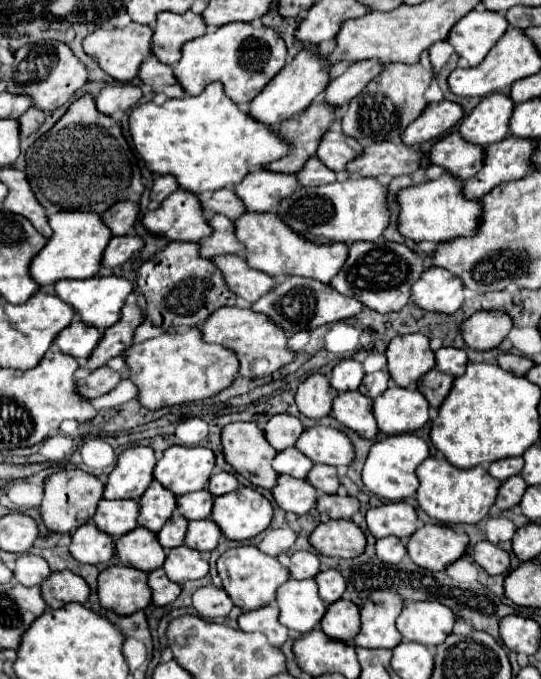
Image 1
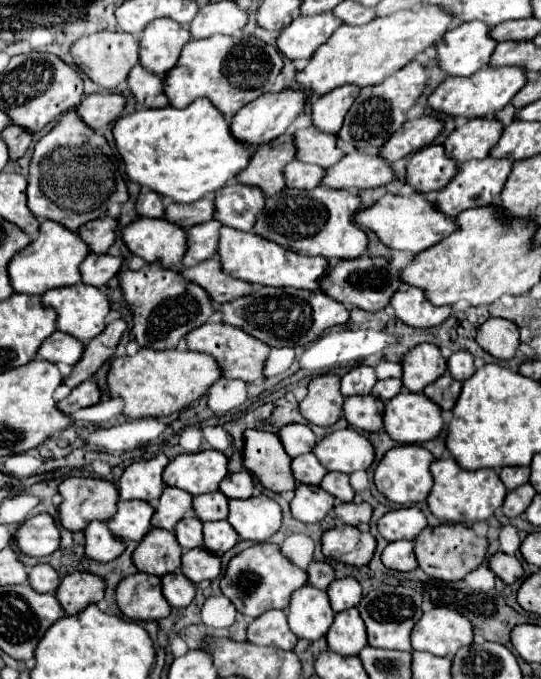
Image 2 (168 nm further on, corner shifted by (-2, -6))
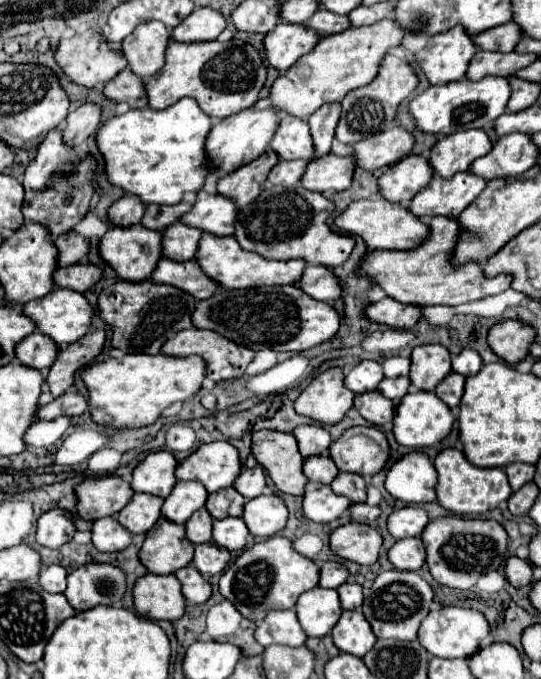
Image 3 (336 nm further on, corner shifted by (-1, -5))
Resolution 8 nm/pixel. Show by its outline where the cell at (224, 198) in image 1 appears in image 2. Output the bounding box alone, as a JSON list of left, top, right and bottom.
[165,200,213,228]

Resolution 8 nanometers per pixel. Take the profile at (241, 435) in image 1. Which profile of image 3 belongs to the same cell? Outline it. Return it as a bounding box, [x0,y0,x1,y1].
[252,431,308,493]

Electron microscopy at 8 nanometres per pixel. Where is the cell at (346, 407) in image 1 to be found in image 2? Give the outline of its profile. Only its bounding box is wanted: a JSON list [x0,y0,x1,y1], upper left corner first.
[343,396,385,432]

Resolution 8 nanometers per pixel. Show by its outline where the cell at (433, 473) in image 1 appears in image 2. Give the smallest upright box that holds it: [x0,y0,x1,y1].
[427,456,505,524]

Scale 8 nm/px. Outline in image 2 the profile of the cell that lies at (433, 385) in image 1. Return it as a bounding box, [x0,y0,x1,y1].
[423,374,461,410]

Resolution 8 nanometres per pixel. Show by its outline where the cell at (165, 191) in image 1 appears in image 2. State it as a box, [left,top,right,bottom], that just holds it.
[135,188,163,218]

